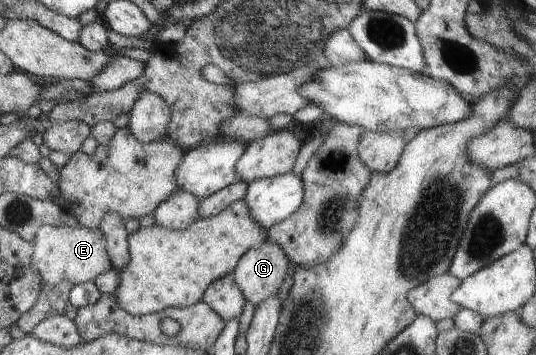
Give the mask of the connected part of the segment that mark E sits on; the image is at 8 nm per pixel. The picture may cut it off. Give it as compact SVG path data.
M44 225L33 238L34 252L31 263L38 269L44 284L54 286L68 279L74 285L93 281L101 272L113 267L107 251L107 236L98 229L82 225L50 226Z

